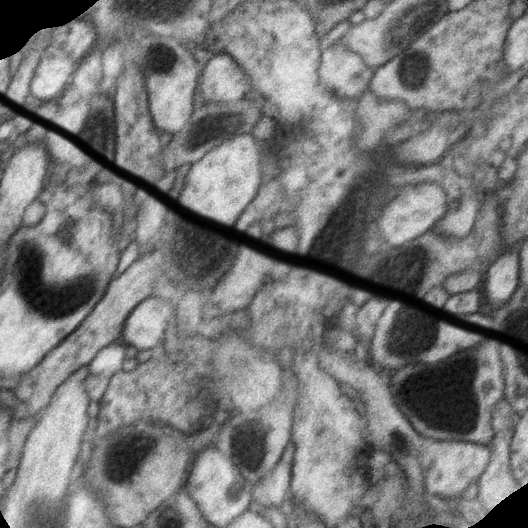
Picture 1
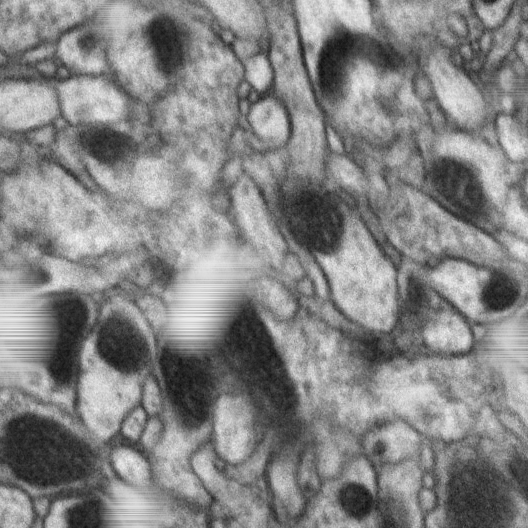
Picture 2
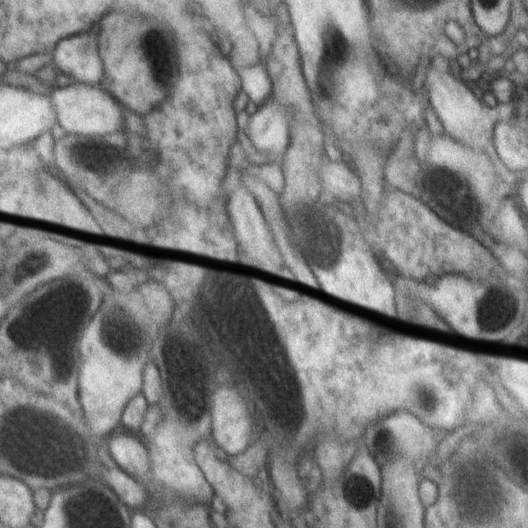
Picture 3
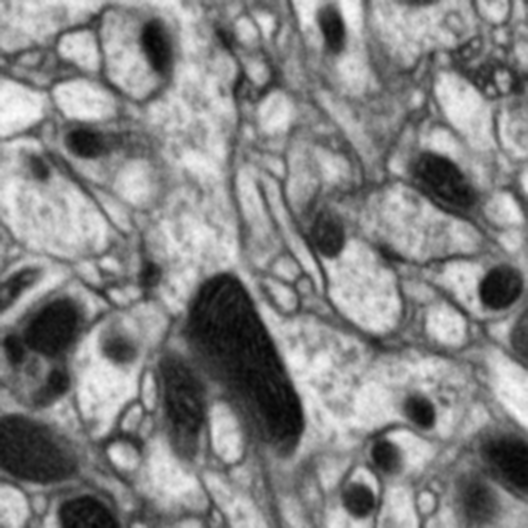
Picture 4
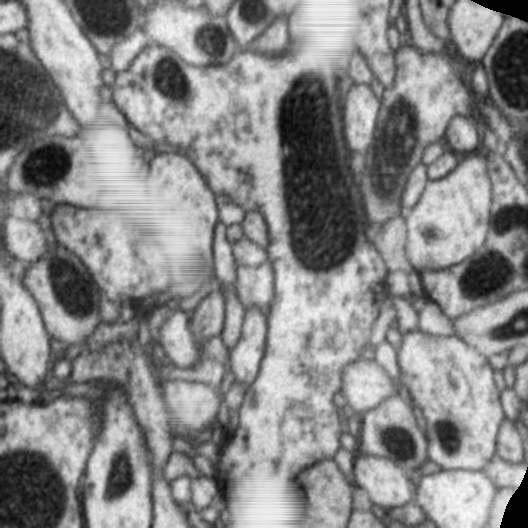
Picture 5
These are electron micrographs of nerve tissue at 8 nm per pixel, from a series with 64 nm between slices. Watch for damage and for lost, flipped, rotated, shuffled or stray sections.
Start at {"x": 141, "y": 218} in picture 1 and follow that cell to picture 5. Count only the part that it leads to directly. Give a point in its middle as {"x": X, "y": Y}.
{"x": 176, "y": 339}

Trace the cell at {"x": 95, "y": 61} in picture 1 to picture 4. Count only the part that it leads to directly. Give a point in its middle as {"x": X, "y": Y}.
{"x": 503, "y": 210}

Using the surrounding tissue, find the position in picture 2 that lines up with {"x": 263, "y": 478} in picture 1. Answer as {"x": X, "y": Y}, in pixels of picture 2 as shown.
{"x": 80, "y": 146}

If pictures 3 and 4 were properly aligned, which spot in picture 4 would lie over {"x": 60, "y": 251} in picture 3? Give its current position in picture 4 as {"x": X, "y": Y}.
{"x": 57, "y": 266}

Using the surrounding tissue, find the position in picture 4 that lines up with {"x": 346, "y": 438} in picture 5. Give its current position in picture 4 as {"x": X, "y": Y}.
{"x": 128, "y": 128}

